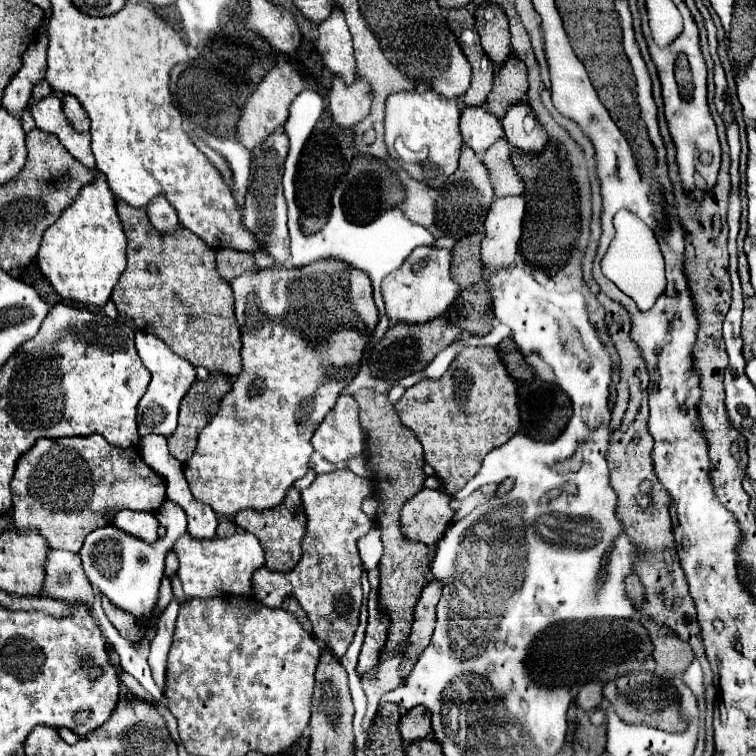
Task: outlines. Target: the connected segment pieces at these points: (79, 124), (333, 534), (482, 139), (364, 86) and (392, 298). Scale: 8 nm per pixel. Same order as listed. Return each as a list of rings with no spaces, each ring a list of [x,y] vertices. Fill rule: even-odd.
[[[72,95],[64,97],[64,111],[66,111],[70,123],[76,125],[74,127],[76,131],[86,133],[90,129],[90,117],[88,117],[88,113],[84,111],[84,107],[80,105],[80,101],[76,97],[72,97]]]
[[[336,469],[332,473],[318,475],[314,483],[302,491],[304,509],[308,515],[306,537],[302,541],[302,559],[290,573],[270,573],[266,567],[260,567],[252,579],[254,597],[270,609],[280,607],[286,595],[294,595],[312,621],[314,637],[320,639],[338,659],[348,651],[358,627],[362,603],[362,563],[356,543],[374,525],[372,519],[360,509],[364,497],[370,493],[370,479],[358,477],[350,469]]]
[[[464,107],[460,117],[460,129],[464,145],[474,149],[476,153],[484,153],[504,135],[500,119],[492,117],[492,113],[488,113],[484,107],[480,109]]]
[[[340,77],[334,79],[330,91],[330,111],[340,127],[354,127],[360,123],[372,105],[372,89],[368,81],[356,79],[352,85],[344,85]]]
[[[432,245],[416,247],[410,257],[400,265],[400,269],[392,271],[382,281],[382,295],[386,301],[386,315],[392,321],[406,323],[424,323],[442,313],[446,313],[460,295],[460,285],[452,279],[450,273],[452,253],[448,249],[438,249]]]

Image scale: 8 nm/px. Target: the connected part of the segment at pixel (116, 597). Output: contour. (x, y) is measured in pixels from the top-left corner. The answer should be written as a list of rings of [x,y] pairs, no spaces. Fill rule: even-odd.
[[[176,505],[176,525],[170,527],[170,531],[162,539],[156,539],[154,543],[146,543],[114,525],[96,529],[86,537],[80,549],[84,571],[90,583],[100,593],[104,593],[118,609],[130,613],[140,625],[154,627],[156,625],[154,607],[158,601],[160,581],[164,577],[164,559],[166,553],[172,549],[174,541],[184,531],[186,531],[186,513],[184,509],[180,509],[180,505]]]

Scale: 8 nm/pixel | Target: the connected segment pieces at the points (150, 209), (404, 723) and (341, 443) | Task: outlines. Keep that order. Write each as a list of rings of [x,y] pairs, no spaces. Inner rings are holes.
[[[154,197],[146,205],[146,213],[148,213],[148,219],[154,225],[154,229],[158,229],[162,233],[176,233],[180,227],[176,209],[172,209],[172,205],[168,203],[166,197]]]
[[[414,707],[400,719],[400,733],[406,743],[426,739],[432,733],[432,715],[424,707]]]
[[[346,391],[338,397],[332,411],[312,435],[314,449],[330,463],[344,465],[348,459],[362,455],[364,431],[358,421],[358,405]]]

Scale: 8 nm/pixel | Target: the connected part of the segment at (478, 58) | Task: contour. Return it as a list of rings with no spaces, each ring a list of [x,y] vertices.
[[[480,43],[474,45],[462,45],[464,55],[468,57],[470,65],[472,65],[472,83],[464,95],[464,105],[474,105],[480,107],[484,105],[490,89],[492,89],[492,81],[494,81],[494,65],[488,61],[484,49],[480,47]]]

